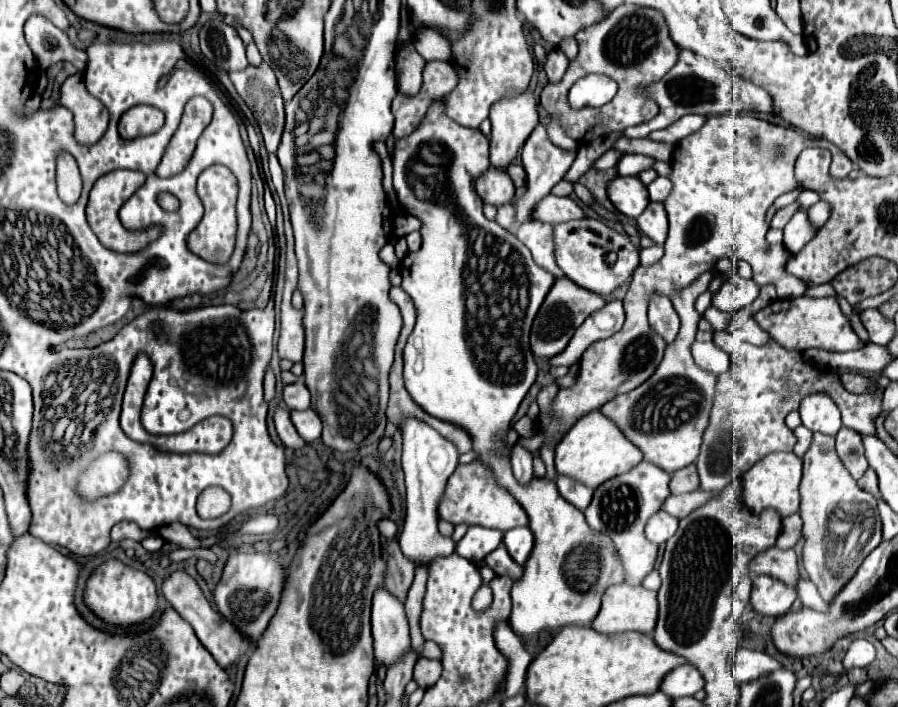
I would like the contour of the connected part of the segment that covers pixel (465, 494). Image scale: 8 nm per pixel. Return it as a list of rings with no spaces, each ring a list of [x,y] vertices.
[[[481,461],[459,465],[455,469],[455,473],[447,481],[447,487],[439,501],[437,513],[439,513],[439,519],[449,521],[453,525],[459,525],[459,523],[481,525],[481,527],[489,527],[489,529],[499,529],[503,533],[509,529],[515,529],[515,527],[529,525],[525,509],[505,487],[497,485],[497,479],[495,479],[491,467],[483,465]]]

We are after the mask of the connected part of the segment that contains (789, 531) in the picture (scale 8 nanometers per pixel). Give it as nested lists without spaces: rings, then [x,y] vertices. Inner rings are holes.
[[[793,513],[783,519],[783,531],[779,535],[779,549],[793,549],[803,537],[803,521],[799,513]]]

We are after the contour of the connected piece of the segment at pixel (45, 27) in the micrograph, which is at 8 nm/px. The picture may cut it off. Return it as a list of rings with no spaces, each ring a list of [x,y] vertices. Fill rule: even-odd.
[[[35,15],[33,19],[27,19],[25,23],[25,39],[39,61],[41,69],[49,69],[55,63],[69,61],[79,71],[87,67],[87,53],[73,49],[73,45],[67,39],[67,33],[63,33],[59,27],[55,27],[47,17]]]

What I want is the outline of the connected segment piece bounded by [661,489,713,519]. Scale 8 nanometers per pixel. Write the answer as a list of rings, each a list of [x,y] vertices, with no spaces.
[[[699,489],[687,493],[687,495],[669,495],[661,509],[677,519],[683,519],[687,513],[701,507],[705,503],[705,499],[711,499],[711,497],[713,495],[707,495],[705,491],[699,491]]]

